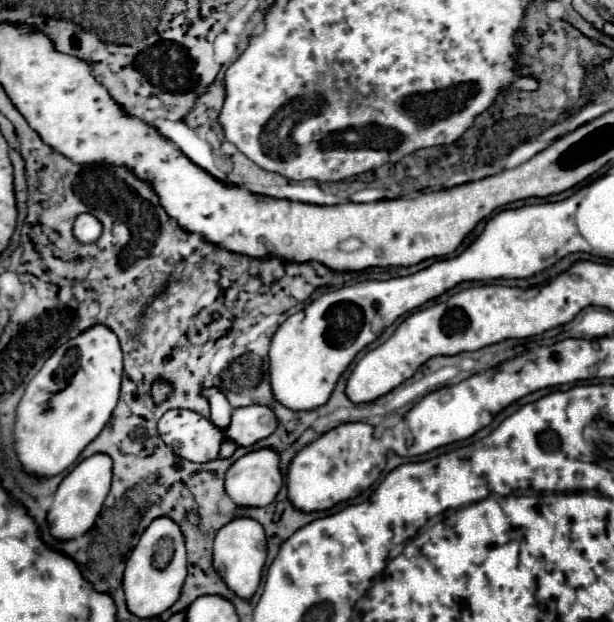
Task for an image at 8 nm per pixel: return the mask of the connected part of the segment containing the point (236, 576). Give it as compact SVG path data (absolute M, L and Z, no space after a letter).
M235 518L219 528L213 546L213 566L223 582L241 598L251 598L261 582L261 572L267 558L267 540L263 526L253 518Z

